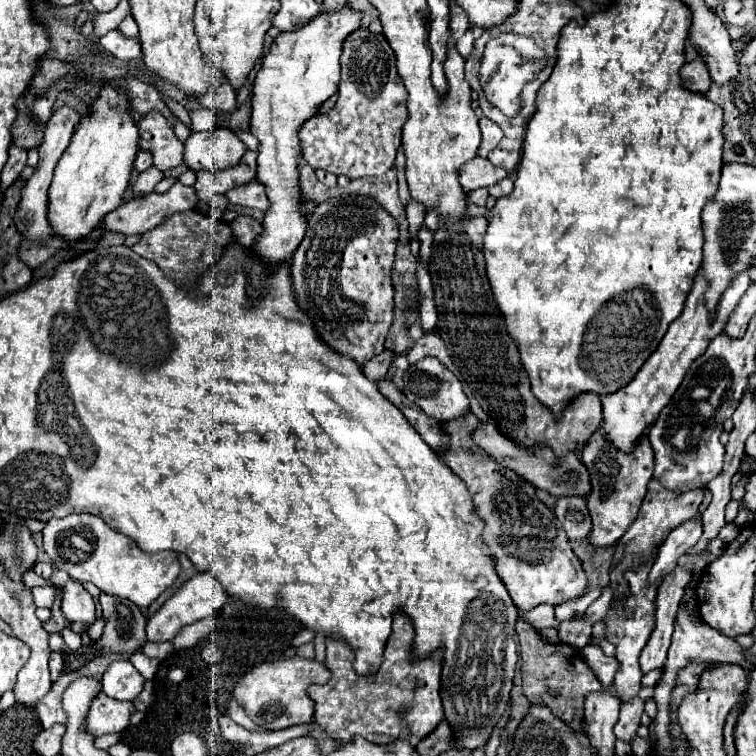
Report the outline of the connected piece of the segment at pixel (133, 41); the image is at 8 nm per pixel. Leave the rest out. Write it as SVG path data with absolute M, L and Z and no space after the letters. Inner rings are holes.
M111 29L107 35L99 39L101 47L109 51L119 61L131 61L141 57L141 43L137 37L125 37L119 29Z

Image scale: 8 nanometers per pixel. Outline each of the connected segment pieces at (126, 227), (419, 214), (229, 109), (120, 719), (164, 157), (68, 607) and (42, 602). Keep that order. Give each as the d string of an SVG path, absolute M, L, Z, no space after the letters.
M177 181L167 193L155 193L155 191L153 191L153 193L149 193L149 195L143 195L143 197L137 197L137 199L131 199L131 201L125 201L121 207L117 207L117 209L111 211L109 215L105 215L103 227L105 227L107 231L119 231L119 233L123 233L123 235L147 233L149 229L161 225L169 215L195 209L197 203L199 203L199 197L197 197L195 187L187 187L187 185L183 185L183 183Z
M409 201L409 205L407 205L405 209L407 209L409 233L411 233L411 237L417 237L417 235L419 235L419 229L421 229L421 225L423 225L423 219L425 219L425 211L423 211L423 205Z
M221 83L219 87L213 87L211 93L203 95L201 101L205 107L215 109L215 111L225 111L225 113L233 113L237 109L237 91L233 89L231 83Z
M99 693L95 701L91 703L85 729L91 731L93 735L105 735L105 733L121 733L131 725L131 715L133 715L135 705L121 703L115 699L109 699L105 693Z
M147 113L139 119L141 127L141 149L153 153L153 165L161 171L177 167L183 163L183 143L175 137L173 127L161 113Z
M69 581L65 585L65 597L63 597L61 611L63 611L63 615L71 623L75 623L75 621L89 623L89 625L95 623L95 603L93 603L93 597L79 583Z
M53 585L33 587L33 589L31 589L31 595L33 595L37 607L47 607L47 609L51 609L51 607L53 607L53 601L55 601L55 587L53 587Z

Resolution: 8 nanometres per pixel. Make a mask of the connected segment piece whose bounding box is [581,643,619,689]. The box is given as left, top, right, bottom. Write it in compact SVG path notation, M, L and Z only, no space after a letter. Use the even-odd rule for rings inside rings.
M595 643L583 647L583 649L581 649L581 655L585 657L589 669L597 675L599 683L601 683L605 689L611 687L611 685L613 685L613 675L619 671L617 659L615 659L615 657L607 657L607 655L603 653L603 649L601 649L599 645L595 645Z

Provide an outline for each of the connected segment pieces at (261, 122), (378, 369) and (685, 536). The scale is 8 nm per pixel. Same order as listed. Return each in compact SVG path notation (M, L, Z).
M349 3L339 11L319 11L305 27L297 31L281 31L269 53L263 57L261 69L255 77L251 95L251 133L259 139L257 157L257 179L267 187L267 197L271 209L265 213L265 231L255 239L253 251L265 259L269 265L289 261L293 251L299 247L305 235L305 217L299 213L297 201L301 197L297 157L299 157L299 127L311 119L317 107L329 99L339 85L339 55L343 39L361 25L361 15L349 7Z
M385 349L385 351L379 353L377 357L369 359L369 361L365 363L365 367L363 367L365 375L371 377L371 381L377 381L377 379L385 377L387 371L389 371L389 367L391 367L391 363L393 363L393 357L395 357L395 351Z
M689 519L681 523L681 527L675 527L657 551L657 557L649 571L649 581L651 583L663 581L665 575L669 575L673 567L677 567L677 559L683 553L687 553L701 539L701 535L703 535L703 527L697 519Z

